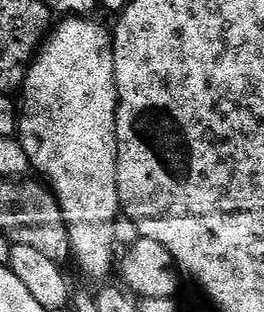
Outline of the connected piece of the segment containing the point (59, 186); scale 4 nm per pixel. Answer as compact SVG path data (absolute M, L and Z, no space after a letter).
M69 16L56 23L55 29L46 37L41 44L41 49L37 51L36 58L33 59L29 74L25 77L23 95L25 99L20 99L19 113L21 123L17 129L19 141L23 152L27 156L30 167L34 171L38 170L52 191L57 202L61 205L63 216L69 226L71 234L72 251L75 253L76 261L81 261L81 266L93 278L105 278L109 273L114 273L113 257L117 254L117 218L121 214L121 201L119 200L119 184L117 183L117 81L115 80L115 64L113 63L113 36L110 27L104 26L101 22L96 22L93 16Z

